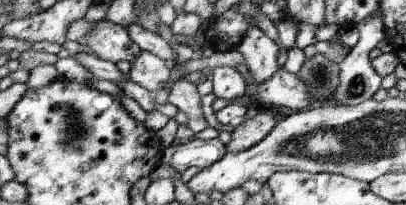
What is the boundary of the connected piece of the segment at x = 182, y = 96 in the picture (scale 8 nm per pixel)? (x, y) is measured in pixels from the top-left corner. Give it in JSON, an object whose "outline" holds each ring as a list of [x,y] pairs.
{"outline":[[[179,76],[169,84],[167,102],[173,104],[187,117],[187,127],[196,133],[205,128],[206,122],[200,110],[200,97],[194,84]]]}

